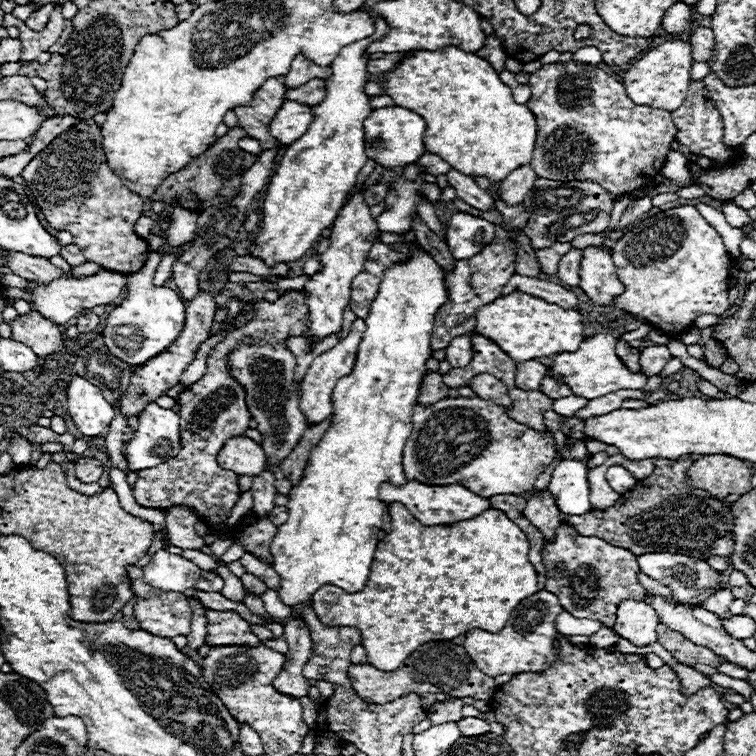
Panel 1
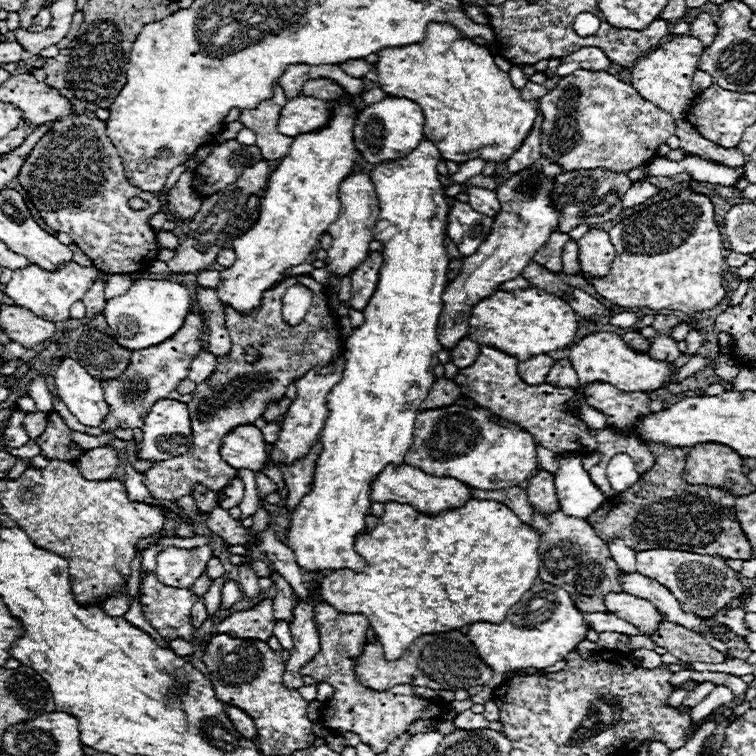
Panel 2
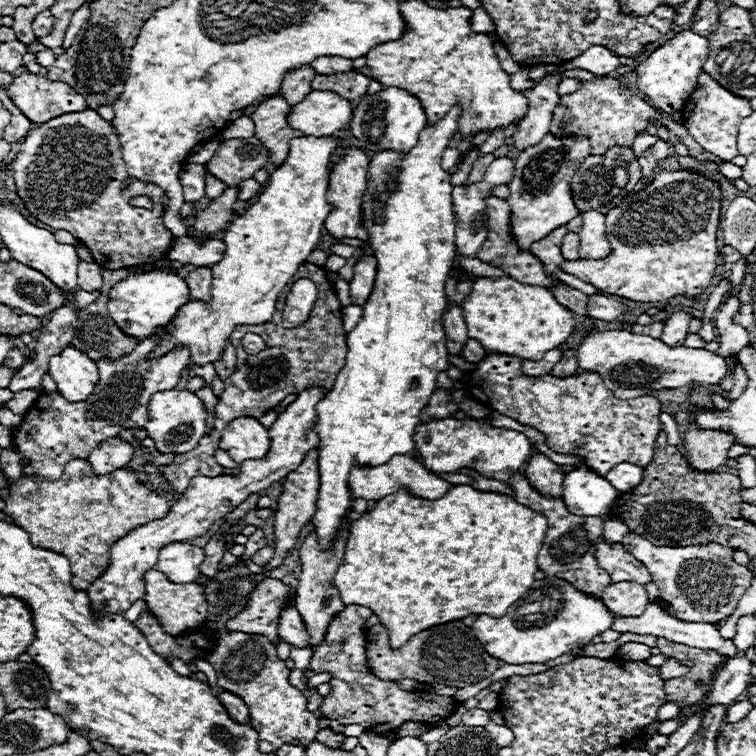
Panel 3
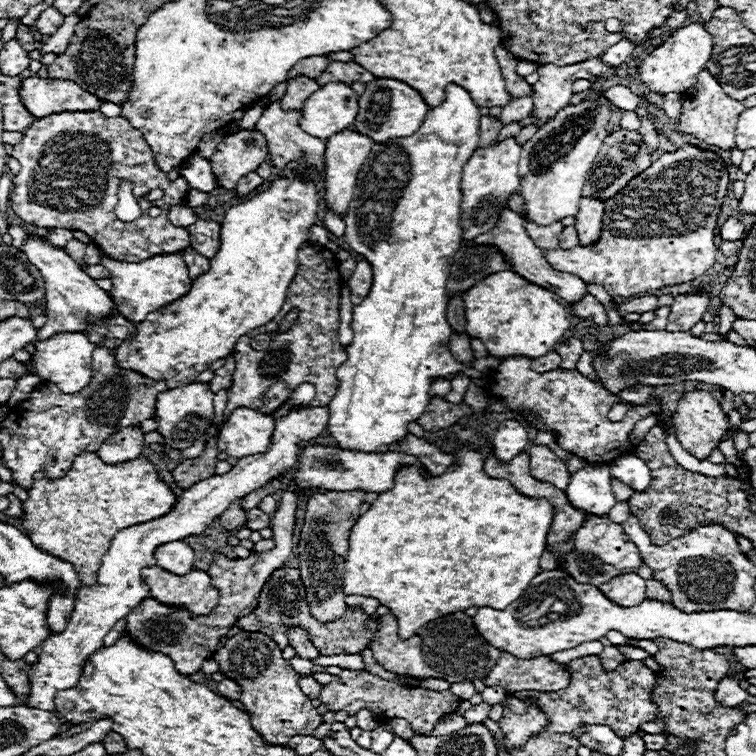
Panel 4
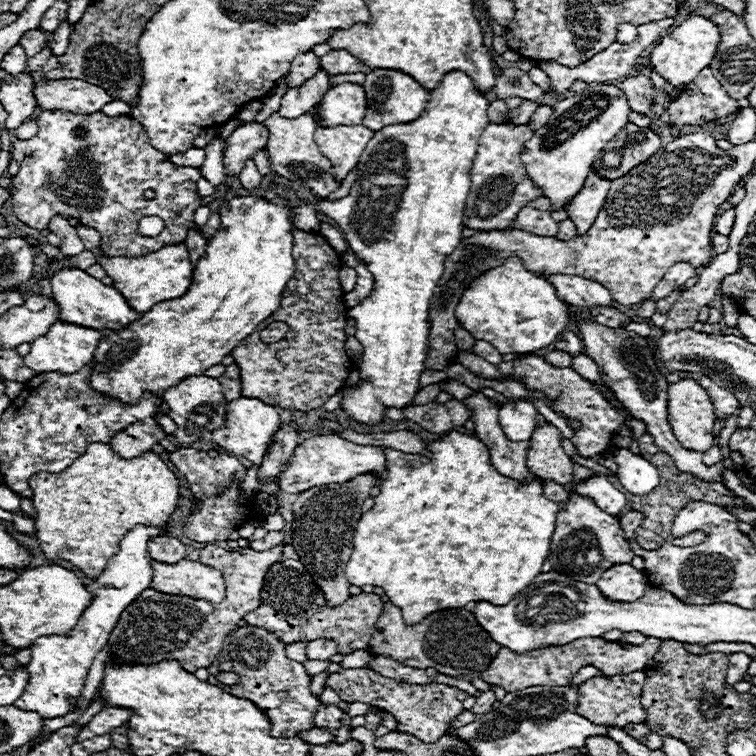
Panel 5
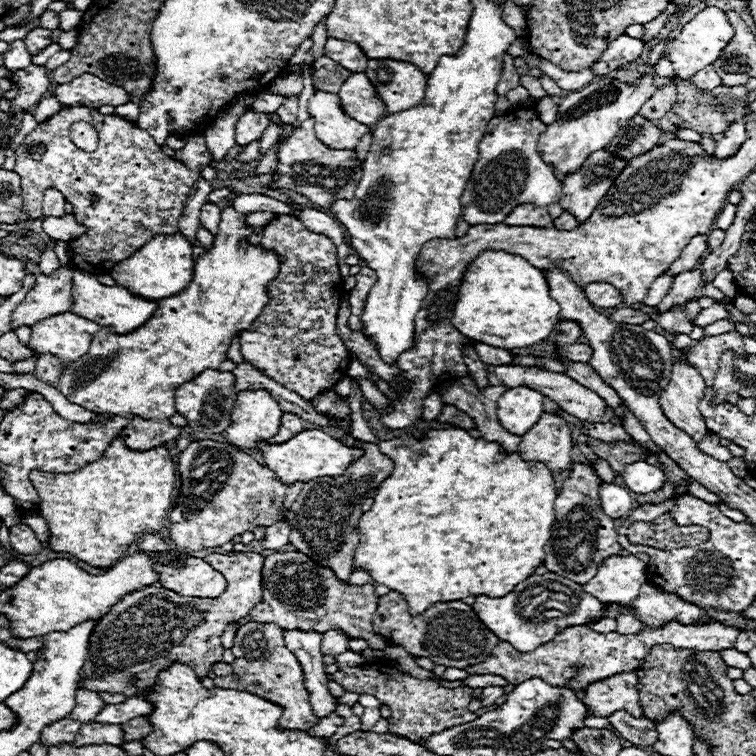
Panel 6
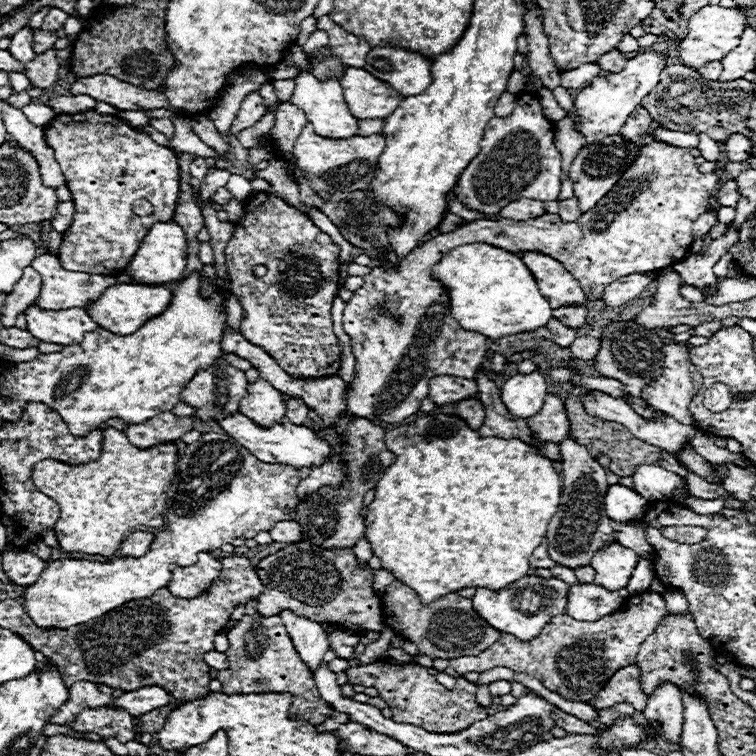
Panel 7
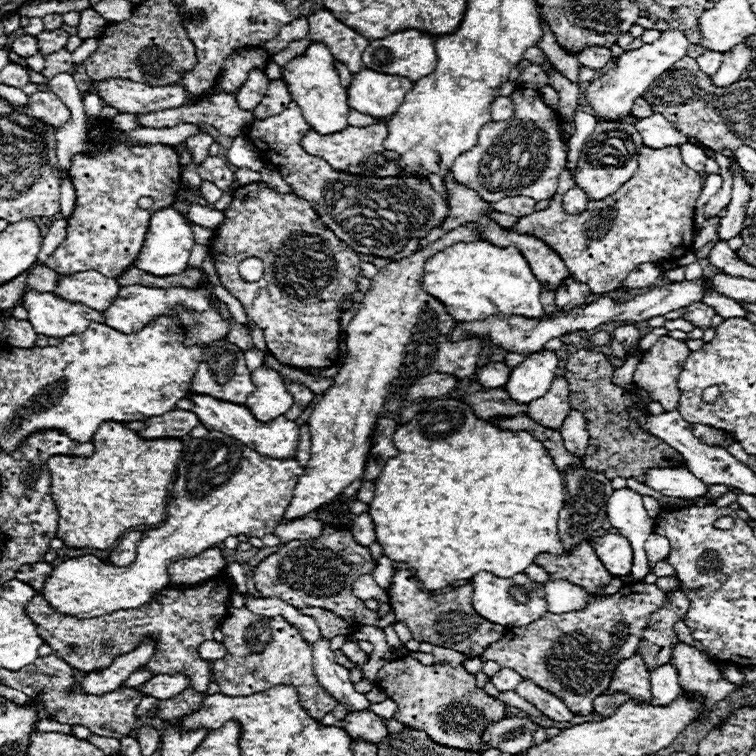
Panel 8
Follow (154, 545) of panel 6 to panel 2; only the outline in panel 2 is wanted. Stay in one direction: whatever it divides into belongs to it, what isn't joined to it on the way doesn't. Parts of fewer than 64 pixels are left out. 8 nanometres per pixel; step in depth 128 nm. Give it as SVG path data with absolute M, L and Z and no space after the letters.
M210 546L194 550L166 548L156 556L154 576L166 586L190 588L196 578L202 576L210 558L214 558L214 550Z

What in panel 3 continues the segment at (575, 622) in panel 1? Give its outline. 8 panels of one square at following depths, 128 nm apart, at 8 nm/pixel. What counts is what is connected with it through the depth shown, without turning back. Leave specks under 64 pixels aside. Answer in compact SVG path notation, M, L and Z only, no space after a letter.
M648 604L646 612L638 618L622 618L622 616L614 616L612 622L612 630L624 634L624 632L632 632L632 634L652 634L652 636L662 636L668 638L672 642L680 642L680 644L688 644L692 648L704 648L704 650L718 650L720 654L726 654L728 658L734 656L736 646L732 640L722 640L720 632L712 626L712 624L696 624L696 622L680 622L676 618L672 618L666 610L662 610L658 604Z

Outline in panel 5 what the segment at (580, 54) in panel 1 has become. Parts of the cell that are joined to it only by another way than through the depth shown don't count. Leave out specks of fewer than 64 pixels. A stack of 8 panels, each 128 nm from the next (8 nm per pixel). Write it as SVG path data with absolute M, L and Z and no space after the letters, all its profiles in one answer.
M618 24L618 42L620 44L630 44L634 38L636 38L636 26L632 24Z

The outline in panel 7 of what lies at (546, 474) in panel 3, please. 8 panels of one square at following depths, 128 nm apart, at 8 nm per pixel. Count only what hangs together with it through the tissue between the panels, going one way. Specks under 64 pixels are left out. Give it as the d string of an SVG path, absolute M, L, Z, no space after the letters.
M548 394L542 410L526 420L528 428L532 430L532 442L530 446L540 448L540 444L552 442L562 444L562 440L570 434L570 422L566 418L564 402L558 394Z

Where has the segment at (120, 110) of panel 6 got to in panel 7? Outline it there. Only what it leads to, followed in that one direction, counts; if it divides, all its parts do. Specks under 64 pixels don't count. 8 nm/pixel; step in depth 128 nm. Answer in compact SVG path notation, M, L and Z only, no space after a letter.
M156 109L156 110L143 110L145 115L149 118L168 118L174 121L175 137L169 143L175 153L191 153L205 158L212 157L216 160L220 160L220 156L210 147L206 146L199 138L194 134L191 129L190 121L183 120L188 118L178 118L168 109Z

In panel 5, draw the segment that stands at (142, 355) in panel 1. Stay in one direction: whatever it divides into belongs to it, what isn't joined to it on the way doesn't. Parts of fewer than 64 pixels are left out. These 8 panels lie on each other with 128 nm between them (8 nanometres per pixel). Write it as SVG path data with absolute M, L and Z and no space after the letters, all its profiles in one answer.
M78 226L76 232L84 240L86 250L96 254L96 262L112 278L112 282L114 282L112 286L126 298L128 306L132 306L132 310L138 314L146 314L154 304L158 304L162 300L172 300L172 298L186 294L186 290L192 284L192 264L190 264L188 250L184 244L166 246L158 252L146 254L144 258L142 256L140 258L110 258L98 250L98 232L96 230Z

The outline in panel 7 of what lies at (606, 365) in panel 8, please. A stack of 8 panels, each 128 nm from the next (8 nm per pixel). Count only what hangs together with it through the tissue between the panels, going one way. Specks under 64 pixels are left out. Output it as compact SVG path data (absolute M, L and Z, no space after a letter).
M574 386L574 390L570 390L566 394L566 410L568 410L568 420L570 420L570 436L576 438L584 448L588 448L588 452L592 456L596 454L606 454L610 458L610 472L616 476L632 476L632 470L636 468L636 464L654 464L660 460L660 448L650 446L642 440L638 440L636 436L632 436L622 424L614 424L614 422L602 422L596 418L590 418L582 404L578 394L580 392L588 392L586 388Z

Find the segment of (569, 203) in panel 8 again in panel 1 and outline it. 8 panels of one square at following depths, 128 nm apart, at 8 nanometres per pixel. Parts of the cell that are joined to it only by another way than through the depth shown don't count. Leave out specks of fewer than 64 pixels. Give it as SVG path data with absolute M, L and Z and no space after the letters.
M572 248L562 260L560 260L560 268L558 268L558 278L564 286L580 286L580 262L582 262L582 250Z

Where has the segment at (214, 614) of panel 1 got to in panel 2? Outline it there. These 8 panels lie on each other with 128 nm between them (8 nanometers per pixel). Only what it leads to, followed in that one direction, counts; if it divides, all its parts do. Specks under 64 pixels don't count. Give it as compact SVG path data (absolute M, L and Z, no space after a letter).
M262 600L250 610L232 612L228 618L224 618L218 626L218 634L226 634L230 638L252 638L252 640L268 640L272 636L274 628L274 612L272 602Z

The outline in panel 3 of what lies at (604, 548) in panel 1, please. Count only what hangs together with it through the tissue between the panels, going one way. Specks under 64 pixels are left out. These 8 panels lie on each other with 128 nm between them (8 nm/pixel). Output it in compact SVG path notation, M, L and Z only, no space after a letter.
M520 472L516 476L512 476L512 480L508 484L514 488L514 496L516 496L516 500L520 504L532 508L538 514L544 514L546 520L548 520L546 540L544 540L544 546L538 552L538 568L546 576L562 578L562 580L570 582L576 590L580 590L580 592L584 592L588 596L594 596L594 598L600 598L602 590L608 584L612 584L610 576L598 566L596 556L594 556L598 538L602 538L602 524L604 524L602 518L598 518L598 516L590 516L590 518L586 518L586 516L572 516L568 512L568 508L564 506L562 498L552 500L552 498L540 496L538 492L534 492L534 488L528 484L528 480Z

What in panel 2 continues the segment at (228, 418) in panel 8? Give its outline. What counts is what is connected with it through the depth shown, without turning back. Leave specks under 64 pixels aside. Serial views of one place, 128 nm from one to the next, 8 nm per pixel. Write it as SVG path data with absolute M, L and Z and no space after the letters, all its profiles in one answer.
M402 464L398 468L394 468L394 466L384 468L384 472L372 484L370 498L372 498L372 502L382 502L382 504L384 502L404 502L404 504L410 504L414 510L424 512L426 516L436 516L446 510L462 508L472 498L472 494L468 490L468 486L460 480L432 478L432 476L420 472L418 468L408 468L406 464Z

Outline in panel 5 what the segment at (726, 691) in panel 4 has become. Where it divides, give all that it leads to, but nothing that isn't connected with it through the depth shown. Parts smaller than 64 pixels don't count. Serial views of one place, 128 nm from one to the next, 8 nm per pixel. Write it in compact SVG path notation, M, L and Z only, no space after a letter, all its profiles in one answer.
M742 652L730 654L728 658L730 658L730 668L728 668L728 674L726 674L726 684L730 688L734 688L740 680L744 680L748 664L750 664L750 658L746 654L742 654Z

